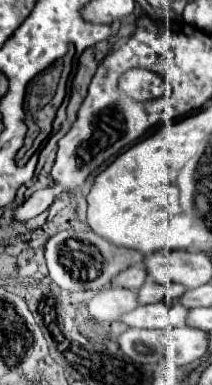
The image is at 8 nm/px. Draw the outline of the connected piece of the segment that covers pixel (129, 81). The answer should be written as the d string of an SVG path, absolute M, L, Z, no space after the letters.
M130 69L124 73L120 79L120 89L138 101L162 97L166 93L162 77L148 69Z

